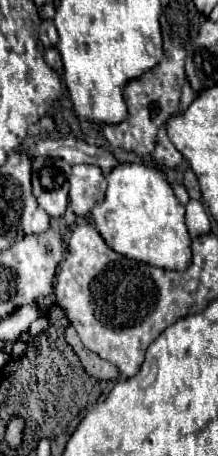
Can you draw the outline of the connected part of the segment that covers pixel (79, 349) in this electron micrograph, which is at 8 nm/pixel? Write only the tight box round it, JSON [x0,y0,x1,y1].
[66,326,120,380]

